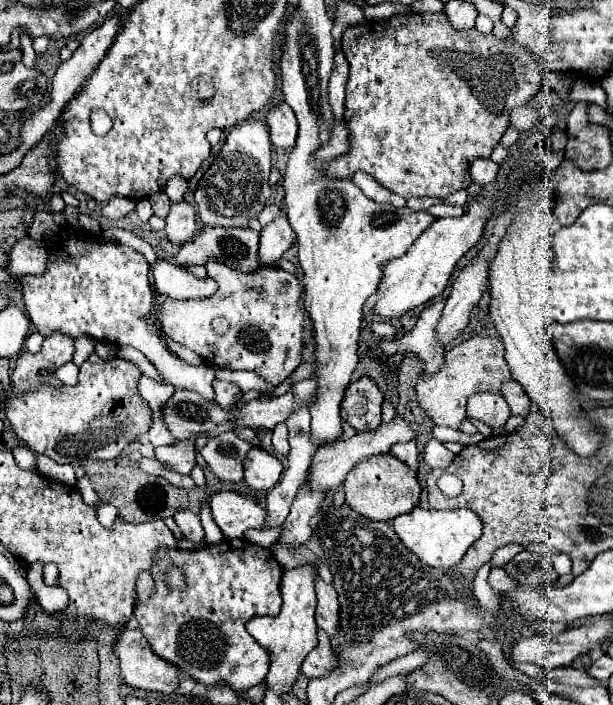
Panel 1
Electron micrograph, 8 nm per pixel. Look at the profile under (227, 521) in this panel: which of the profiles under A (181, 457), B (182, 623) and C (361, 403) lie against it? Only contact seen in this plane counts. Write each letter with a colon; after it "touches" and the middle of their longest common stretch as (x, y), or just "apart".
A: apart
B: touches (234, 538)
C: apart

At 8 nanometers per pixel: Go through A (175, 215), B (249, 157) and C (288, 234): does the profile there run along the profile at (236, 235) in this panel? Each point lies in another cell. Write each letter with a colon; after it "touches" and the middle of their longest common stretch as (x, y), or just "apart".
A: touches (191, 240)
B: touches (226, 226)
C: touches (258, 250)

